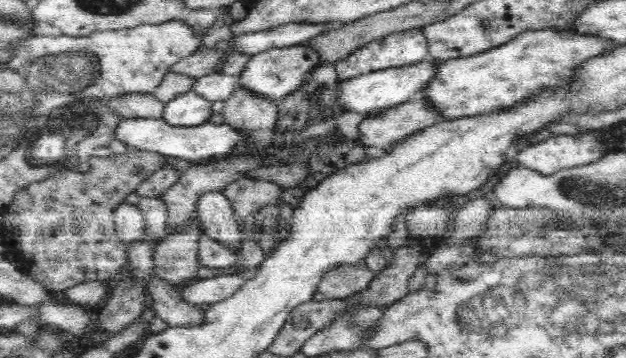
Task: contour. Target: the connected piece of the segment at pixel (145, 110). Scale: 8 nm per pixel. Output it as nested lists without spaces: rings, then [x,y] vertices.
[[[128,93],[110,98],[108,107],[123,118],[157,118],[163,117],[164,105],[157,101],[152,93]]]

